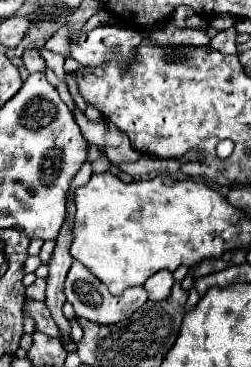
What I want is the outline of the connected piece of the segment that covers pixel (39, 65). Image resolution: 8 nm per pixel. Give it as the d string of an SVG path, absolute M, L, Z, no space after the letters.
M27 47L25 53L23 53L23 63L27 67L29 73L45 73L47 71L47 65L45 65L45 59L39 55L39 51L35 47Z

